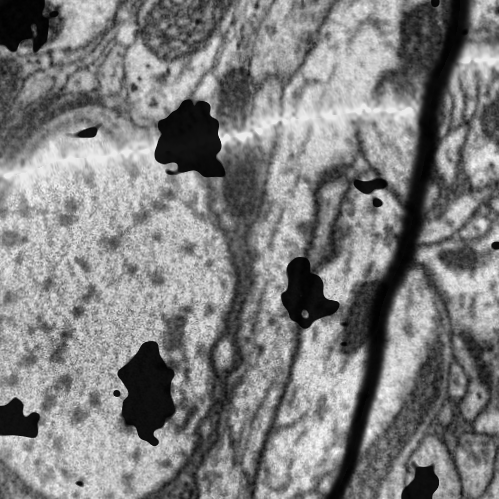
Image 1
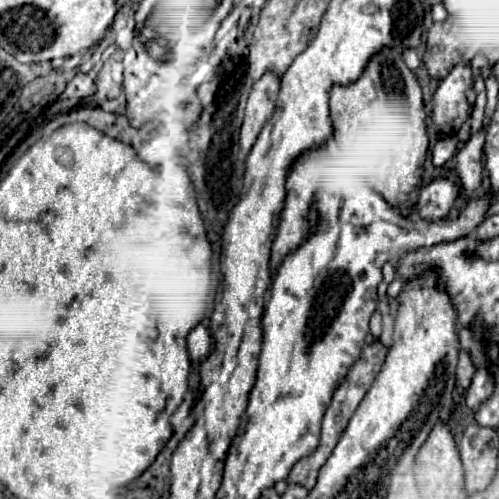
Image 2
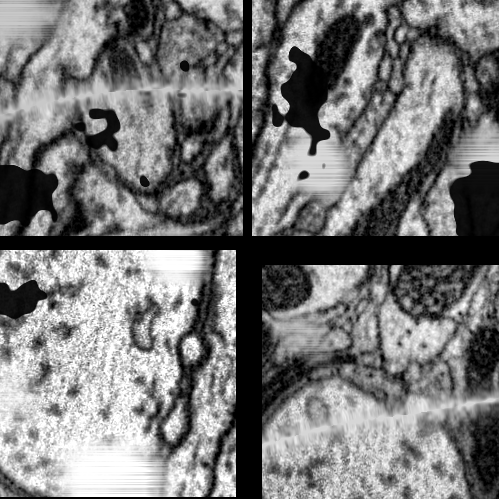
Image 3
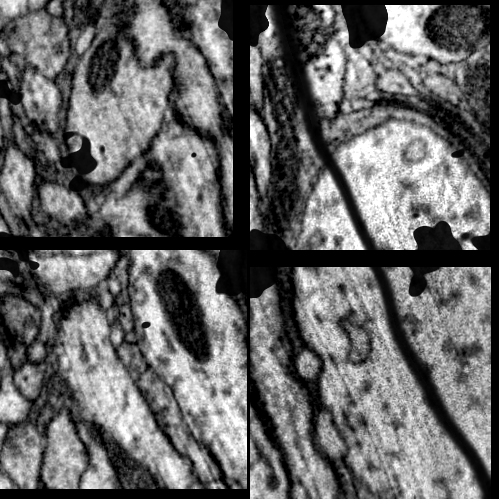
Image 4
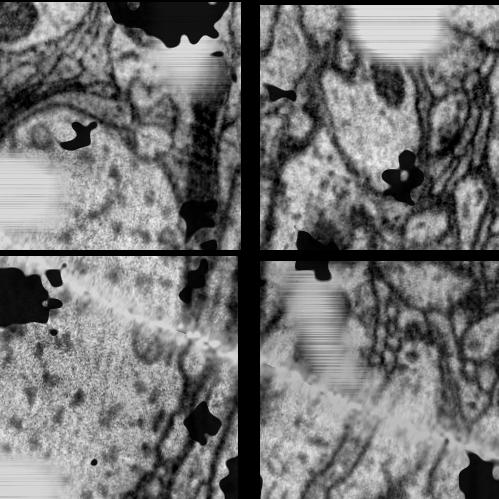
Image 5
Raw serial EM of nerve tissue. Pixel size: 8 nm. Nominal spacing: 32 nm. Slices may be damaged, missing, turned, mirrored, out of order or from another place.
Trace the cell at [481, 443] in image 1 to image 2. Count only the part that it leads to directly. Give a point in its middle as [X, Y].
[479, 447]

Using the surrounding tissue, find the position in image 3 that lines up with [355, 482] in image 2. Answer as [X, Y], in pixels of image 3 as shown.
[364, 227]

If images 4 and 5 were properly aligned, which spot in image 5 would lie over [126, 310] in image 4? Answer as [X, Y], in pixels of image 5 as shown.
[379, 331]

